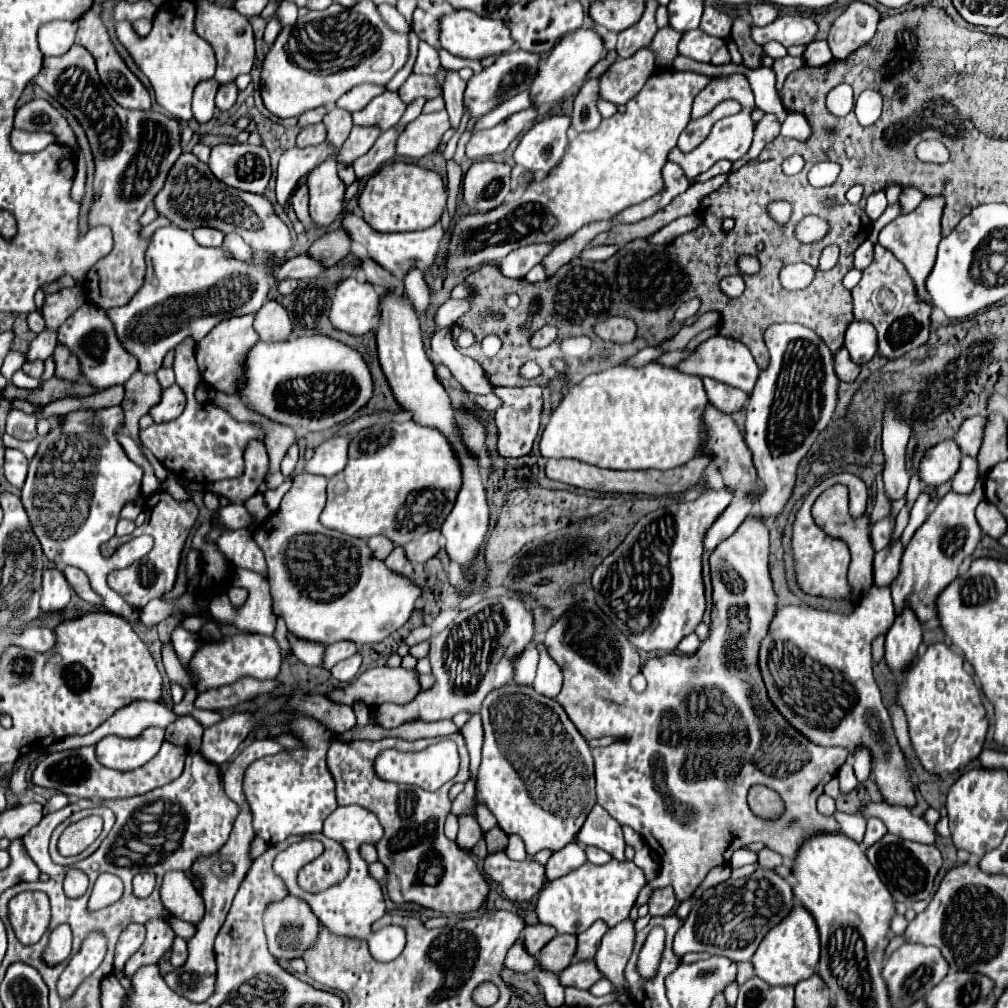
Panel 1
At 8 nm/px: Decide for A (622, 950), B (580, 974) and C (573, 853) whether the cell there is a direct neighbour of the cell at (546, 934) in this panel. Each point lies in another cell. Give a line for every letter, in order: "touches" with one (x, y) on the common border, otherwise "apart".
A: apart
B: apart
C: apart

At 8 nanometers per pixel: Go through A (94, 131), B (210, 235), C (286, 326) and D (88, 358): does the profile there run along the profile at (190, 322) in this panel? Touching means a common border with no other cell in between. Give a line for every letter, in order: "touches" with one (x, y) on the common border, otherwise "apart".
A: touches (142, 281)
B: touches (201, 244)
C: touches (261, 306)
D: touches (119, 340)

